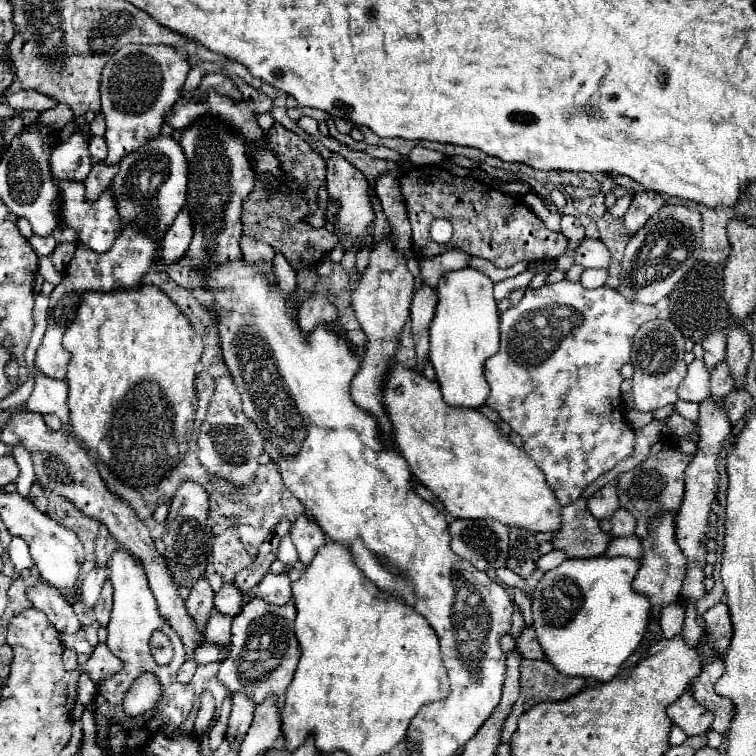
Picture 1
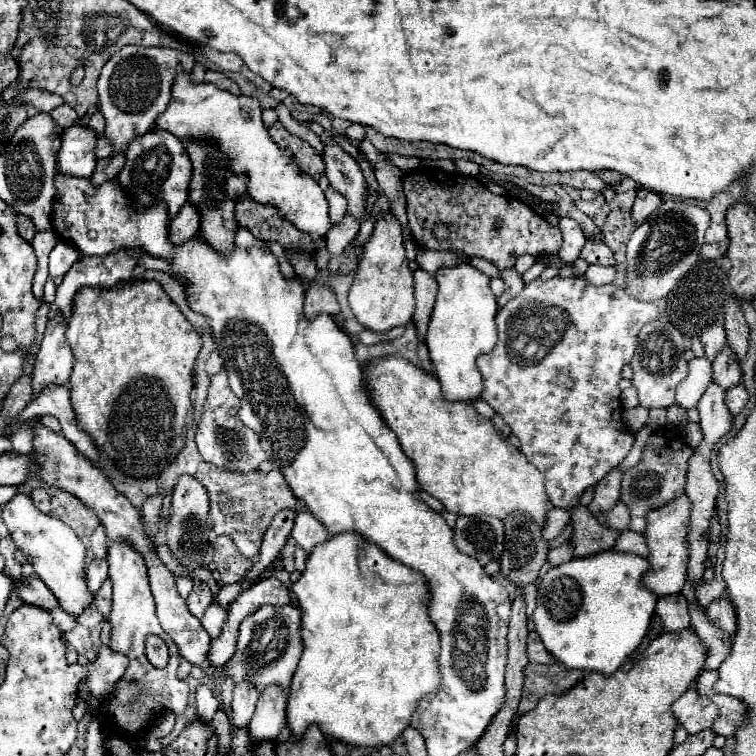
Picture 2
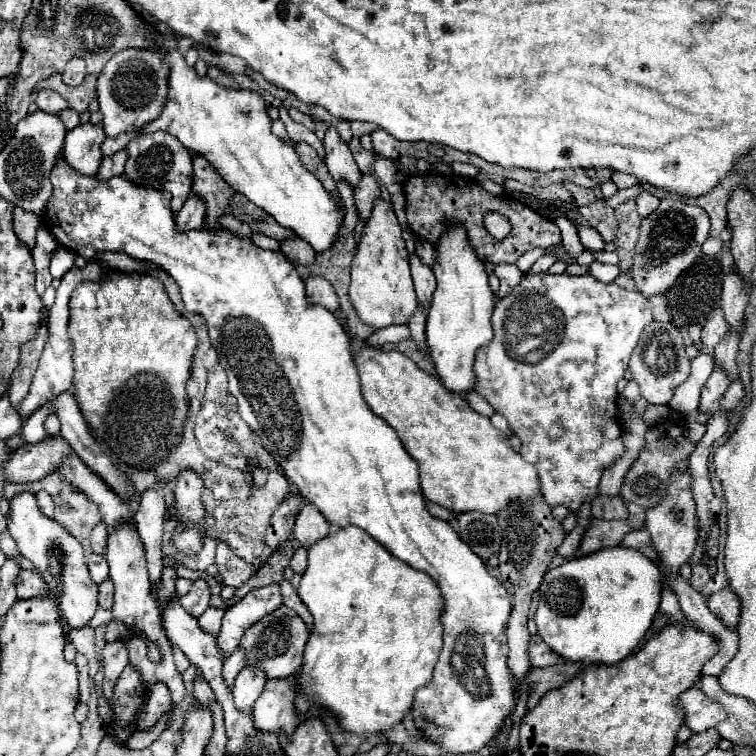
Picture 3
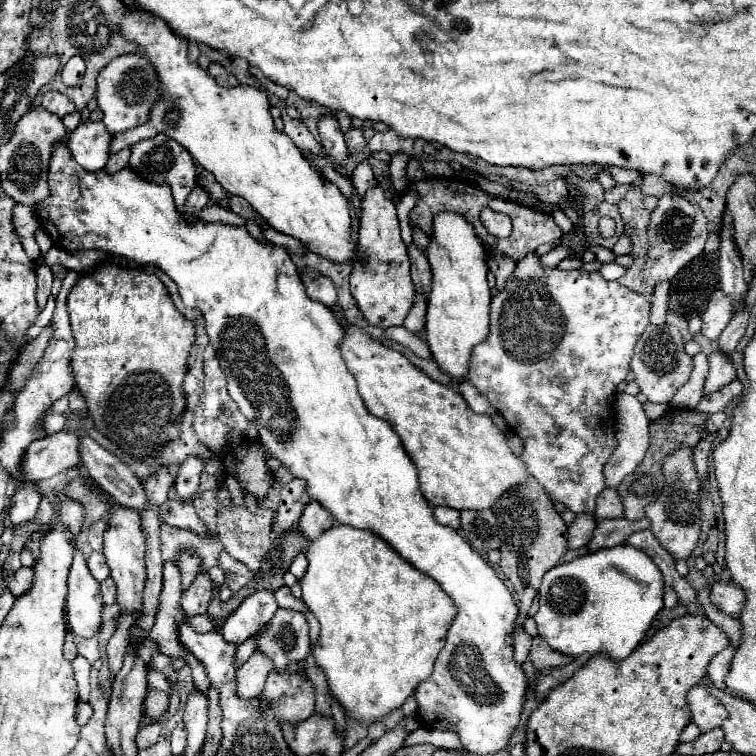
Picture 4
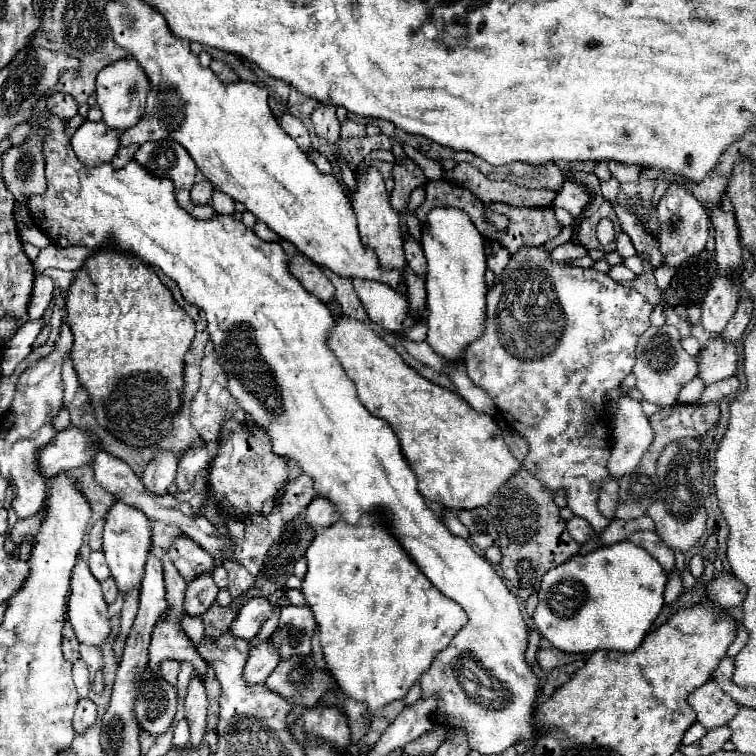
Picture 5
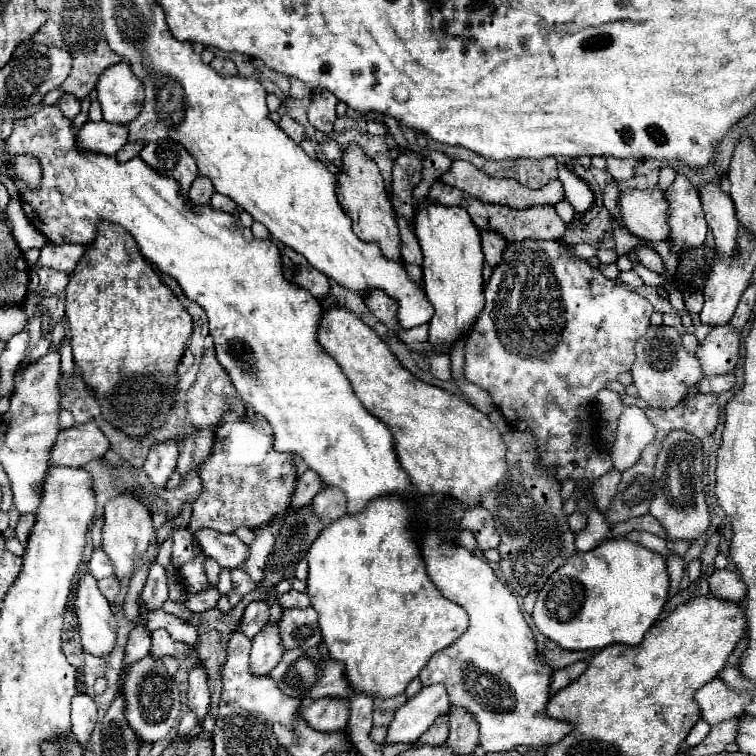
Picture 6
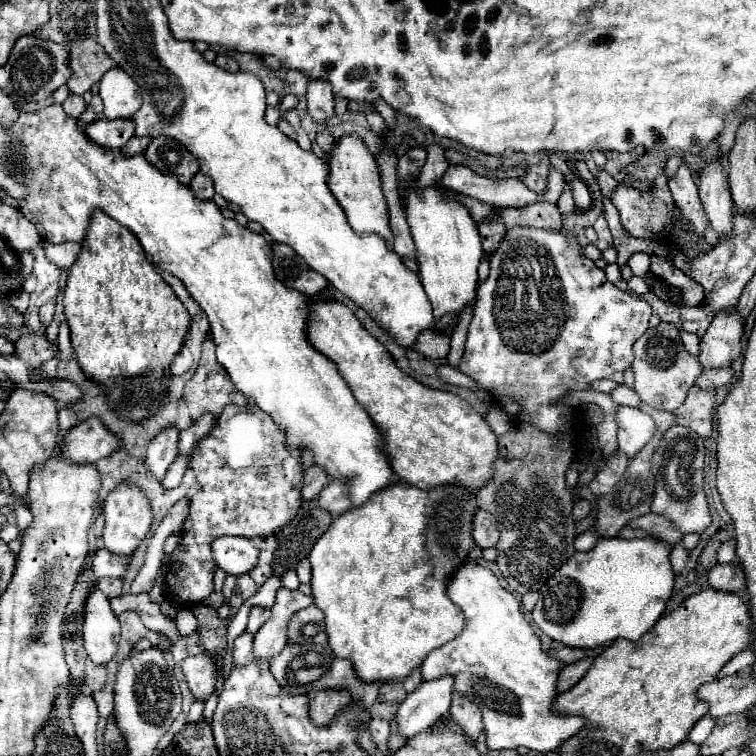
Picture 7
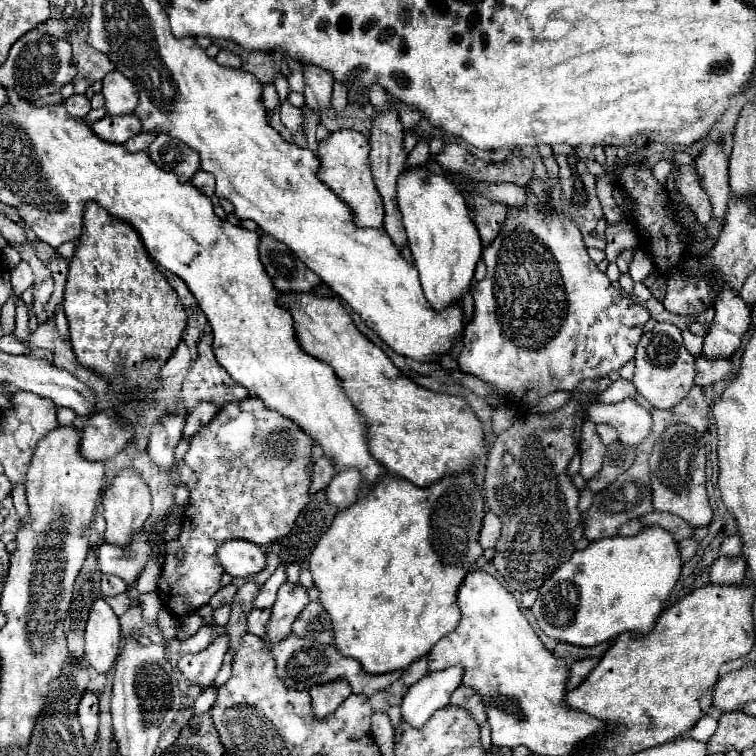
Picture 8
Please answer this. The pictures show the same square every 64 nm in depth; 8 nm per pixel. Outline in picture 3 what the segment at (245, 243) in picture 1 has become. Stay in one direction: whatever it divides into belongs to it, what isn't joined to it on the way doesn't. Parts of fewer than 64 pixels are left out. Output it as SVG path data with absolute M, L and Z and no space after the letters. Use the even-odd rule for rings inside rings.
M224 212L224 214L218 218L218 222L220 226L224 226L224 228L226 228L226 222L228 222L228 230L232 230L234 234L238 234L238 236L242 236L242 238L250 238L250 234L252 234L250 226L244 224L244 222L240 222L240 220L236 220L230 212Z

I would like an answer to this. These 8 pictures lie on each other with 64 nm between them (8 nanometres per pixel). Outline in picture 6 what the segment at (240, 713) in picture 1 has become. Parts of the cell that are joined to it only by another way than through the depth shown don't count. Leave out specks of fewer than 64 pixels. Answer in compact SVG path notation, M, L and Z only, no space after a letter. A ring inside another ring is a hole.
M266 624L262 632L258 632L252 640L252 654L250 654L250 666L254 674L270 674L270 670L280 662L284 654L282 638L280 638L280 626Z

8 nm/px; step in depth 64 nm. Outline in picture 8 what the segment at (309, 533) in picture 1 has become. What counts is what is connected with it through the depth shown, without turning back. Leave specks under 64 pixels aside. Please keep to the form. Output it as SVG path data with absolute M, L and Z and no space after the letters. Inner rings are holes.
M342 470L338 472L332 482L328 484L326 488L326 494L328 494L328 502L338 506L340 510L348 508L358 496L358 484L362 482L362 474L360 470Z

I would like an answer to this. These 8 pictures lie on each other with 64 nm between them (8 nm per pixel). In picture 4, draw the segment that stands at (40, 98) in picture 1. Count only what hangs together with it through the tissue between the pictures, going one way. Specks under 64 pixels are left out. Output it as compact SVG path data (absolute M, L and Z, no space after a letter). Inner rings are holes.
M46 92L42 96L42 106L46 106L50 112L54 112L58 118L64 118L66 114L74 112L74 104L70 102L70 98L66 98L60 92Z

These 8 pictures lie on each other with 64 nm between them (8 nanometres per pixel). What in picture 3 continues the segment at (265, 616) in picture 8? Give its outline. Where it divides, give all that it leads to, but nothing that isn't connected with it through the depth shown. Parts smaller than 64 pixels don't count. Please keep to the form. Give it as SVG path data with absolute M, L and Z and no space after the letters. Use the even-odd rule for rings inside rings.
M270 584L252 590L238 604L228 608L224 612L222 630L218 634L218 646L222 648L224 658L228 658L240 646L240 638L250 626L254 626L258 620L262 620L280 606L282 606L280 586Z

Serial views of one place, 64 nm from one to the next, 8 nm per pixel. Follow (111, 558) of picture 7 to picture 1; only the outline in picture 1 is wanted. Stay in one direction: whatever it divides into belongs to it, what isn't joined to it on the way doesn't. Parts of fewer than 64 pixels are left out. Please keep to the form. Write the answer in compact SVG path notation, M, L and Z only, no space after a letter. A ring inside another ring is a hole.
M94 566L94 568L86 574L84 584L82 584L82 590L80 590L80 600L82 600L88 608L94 606L94 602L98 600L100 588L102 588L106 576L108 576L108 570L102 568L102 566Z

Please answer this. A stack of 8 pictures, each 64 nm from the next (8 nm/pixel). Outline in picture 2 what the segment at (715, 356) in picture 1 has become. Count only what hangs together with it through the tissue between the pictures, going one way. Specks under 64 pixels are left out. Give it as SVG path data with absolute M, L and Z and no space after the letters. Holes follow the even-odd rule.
M712 324L702 332L702 344L706 350L706 358L714 360L714 354L718 354L718 350L724 346L726 342L726 330L724 324Z

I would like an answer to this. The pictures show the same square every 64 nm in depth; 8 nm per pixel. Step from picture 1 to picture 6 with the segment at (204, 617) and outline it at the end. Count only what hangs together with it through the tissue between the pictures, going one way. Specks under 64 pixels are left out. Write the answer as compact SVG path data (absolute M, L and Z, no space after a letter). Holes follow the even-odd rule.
M212 588L212 590L206 590L206 594L188 594L186 608L190 612L204 612L204 610L216 608L218 600L220 600L220 592Z

